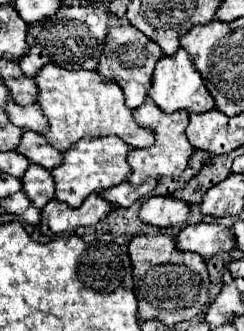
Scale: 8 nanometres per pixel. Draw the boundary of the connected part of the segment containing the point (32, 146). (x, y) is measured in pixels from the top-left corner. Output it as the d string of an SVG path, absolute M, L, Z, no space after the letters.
M25 131L17 151L23 153L31 163L43 165L47 169L57 167L57 163L61 163L63 159L63 153L49 147L49 143L45 143L43 133L37 133L37 131Z

